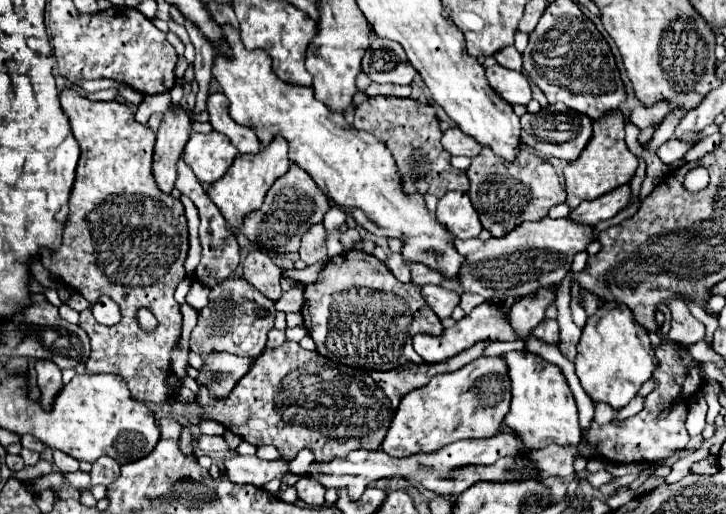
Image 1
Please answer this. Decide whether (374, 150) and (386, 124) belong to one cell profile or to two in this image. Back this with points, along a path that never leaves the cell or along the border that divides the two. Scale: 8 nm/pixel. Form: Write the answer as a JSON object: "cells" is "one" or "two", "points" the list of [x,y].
{"cells":"two","points":[[353,125],[356,129],[369,131],[382,143],[386,144],[386,147],[396,160],[406,193],[421,193],[425,195]]}

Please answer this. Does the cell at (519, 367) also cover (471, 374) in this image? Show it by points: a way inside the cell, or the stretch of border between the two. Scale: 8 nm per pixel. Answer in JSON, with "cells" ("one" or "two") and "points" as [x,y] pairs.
{"cells":"two","points":[[503,355],[505,357],[509,369],[512,394],[511,404],[509,404],[509,411],[508,413],[506,413],[506,416],[503,420],[504,427]]}

